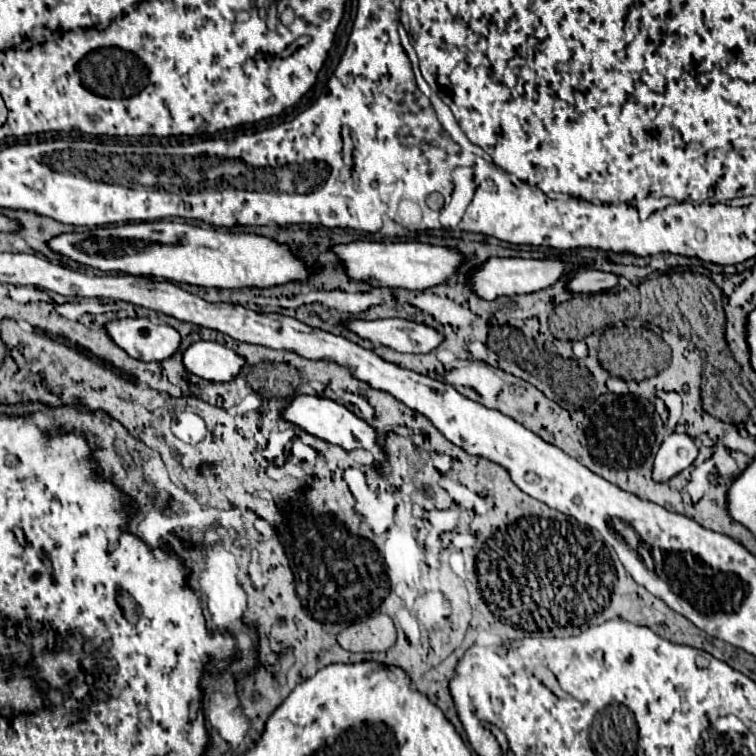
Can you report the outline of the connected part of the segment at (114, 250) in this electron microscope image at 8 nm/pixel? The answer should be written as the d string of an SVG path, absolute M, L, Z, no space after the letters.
M138 222L122 226L92 228L86 232L68 232L50 238L48 248L78 264L102 272L124 272L134 276L152 276L172 282L196 284L206 288L270 288L290 280L306 280L308 268L288 246L270 238L232 232L222 228L200 228L186 222Z

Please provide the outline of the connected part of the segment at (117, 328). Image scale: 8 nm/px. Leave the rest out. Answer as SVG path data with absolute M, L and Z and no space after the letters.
M146 318L112 320L104 328L114 344L136 360L164 360L180 346L180 334L172 326L154 324Z

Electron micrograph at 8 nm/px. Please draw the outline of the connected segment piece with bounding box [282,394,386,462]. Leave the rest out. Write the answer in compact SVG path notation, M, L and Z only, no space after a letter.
M300 394L300 396L292 398L292 402L282 410L282 418L296 424L296 426L300 426L302 430L306 430L312 436L318 436L318 438L322 438L326 442L342 446L344 450L354 450L354 448L370 450L376 456L376 462L382 462L386 458L384 452L376 444L374 428L370 428L364 420L354 416L346 406L342 406L342 404L338 404L338 402L330 400L330 398Z

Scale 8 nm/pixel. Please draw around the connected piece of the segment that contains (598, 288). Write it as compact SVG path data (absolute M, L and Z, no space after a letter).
M582 270L574 278L568 280L566 288L570 292L596 294L596 292L602 292L602 290L610 290L612 286L616 286L616 282L618 282L618 276L614 276L614 274L600 272L600 270Z

